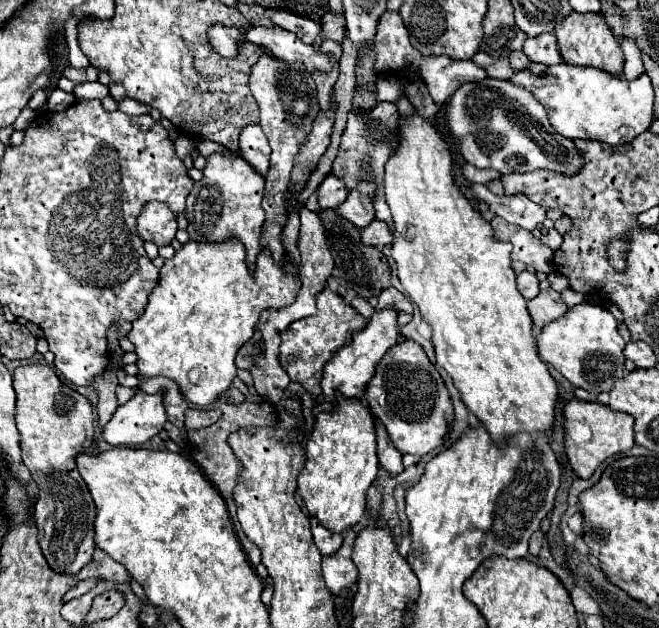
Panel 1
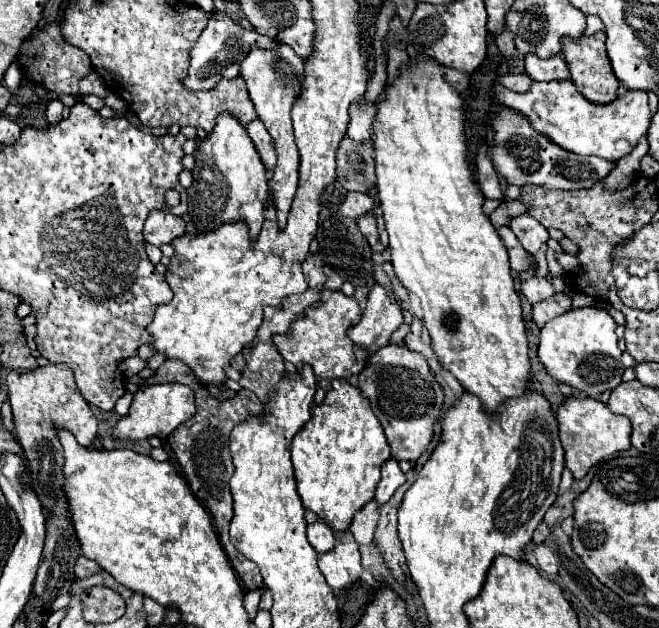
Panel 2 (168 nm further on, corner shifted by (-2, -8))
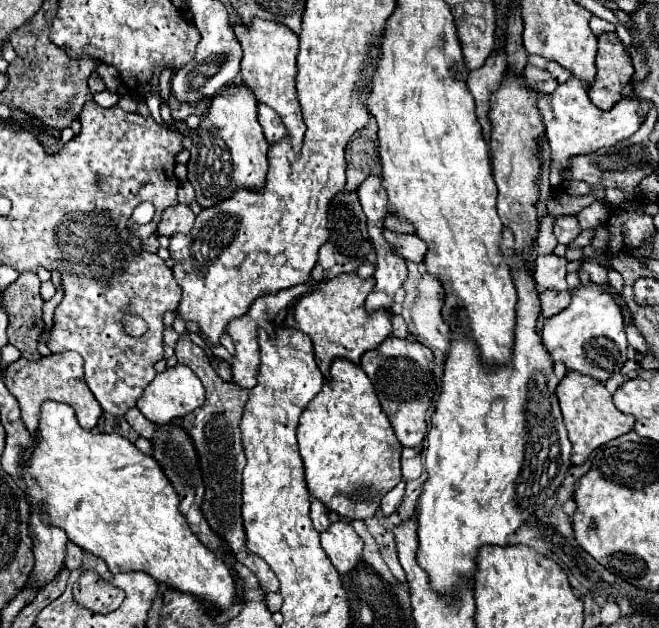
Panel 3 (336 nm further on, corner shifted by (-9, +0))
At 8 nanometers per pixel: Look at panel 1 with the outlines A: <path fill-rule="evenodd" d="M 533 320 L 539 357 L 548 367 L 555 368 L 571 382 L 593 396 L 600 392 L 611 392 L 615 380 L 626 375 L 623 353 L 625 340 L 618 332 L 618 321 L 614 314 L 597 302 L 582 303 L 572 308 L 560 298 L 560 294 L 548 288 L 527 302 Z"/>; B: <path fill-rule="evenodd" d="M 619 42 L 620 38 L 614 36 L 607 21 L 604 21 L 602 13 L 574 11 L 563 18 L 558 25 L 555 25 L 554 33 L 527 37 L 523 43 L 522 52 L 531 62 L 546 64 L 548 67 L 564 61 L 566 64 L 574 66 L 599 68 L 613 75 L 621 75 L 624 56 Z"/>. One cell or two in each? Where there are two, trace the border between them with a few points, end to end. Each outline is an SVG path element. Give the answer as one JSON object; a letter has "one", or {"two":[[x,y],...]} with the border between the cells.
{"A":{"two":[[569,308],[563,315],[537,330]]},"B":{"two":[[554,33],[558,53],[564,60]]}}

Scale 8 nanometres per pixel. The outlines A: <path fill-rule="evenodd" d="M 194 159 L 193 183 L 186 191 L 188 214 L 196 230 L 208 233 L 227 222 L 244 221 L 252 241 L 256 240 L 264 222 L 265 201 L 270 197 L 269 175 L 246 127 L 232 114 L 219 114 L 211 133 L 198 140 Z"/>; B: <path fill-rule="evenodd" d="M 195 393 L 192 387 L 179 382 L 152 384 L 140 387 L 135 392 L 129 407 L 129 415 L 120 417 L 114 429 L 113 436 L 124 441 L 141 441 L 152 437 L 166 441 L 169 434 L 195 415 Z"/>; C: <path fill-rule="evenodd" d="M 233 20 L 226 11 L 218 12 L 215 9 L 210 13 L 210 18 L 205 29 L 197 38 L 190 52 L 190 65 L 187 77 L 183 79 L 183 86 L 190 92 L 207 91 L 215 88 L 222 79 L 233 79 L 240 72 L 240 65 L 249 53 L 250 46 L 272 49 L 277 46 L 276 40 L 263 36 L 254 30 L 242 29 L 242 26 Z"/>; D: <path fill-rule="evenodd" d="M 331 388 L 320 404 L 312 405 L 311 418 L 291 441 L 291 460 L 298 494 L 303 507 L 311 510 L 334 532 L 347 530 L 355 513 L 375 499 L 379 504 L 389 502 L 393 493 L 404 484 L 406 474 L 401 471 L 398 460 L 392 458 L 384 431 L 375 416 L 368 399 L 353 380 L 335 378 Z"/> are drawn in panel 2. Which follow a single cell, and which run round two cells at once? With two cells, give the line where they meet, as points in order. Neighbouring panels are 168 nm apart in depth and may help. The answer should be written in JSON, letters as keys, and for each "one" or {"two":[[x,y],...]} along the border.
{"A":"one","B":"one","C":"one","D":{"two":[[391,456],[381,466],[380,478],[376,484],[374,498]]}}

